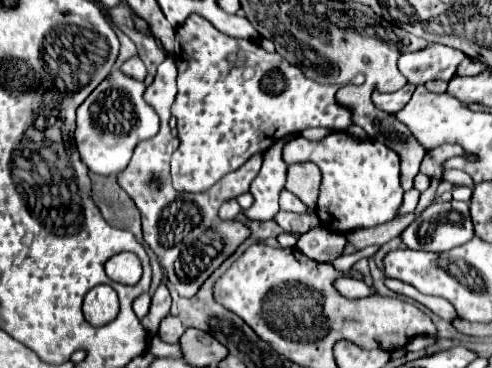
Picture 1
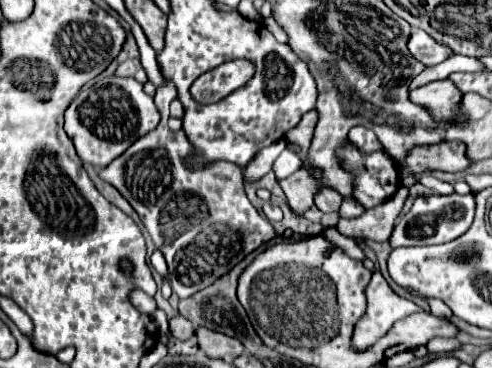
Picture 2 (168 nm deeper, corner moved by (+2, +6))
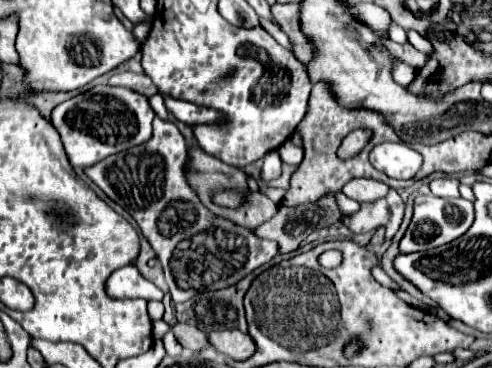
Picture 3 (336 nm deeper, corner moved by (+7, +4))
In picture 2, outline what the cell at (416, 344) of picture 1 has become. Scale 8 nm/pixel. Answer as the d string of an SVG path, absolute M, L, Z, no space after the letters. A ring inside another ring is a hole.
M433 338L427 344L429 352L451 352L455 348L459 348L459 342L455 338Z

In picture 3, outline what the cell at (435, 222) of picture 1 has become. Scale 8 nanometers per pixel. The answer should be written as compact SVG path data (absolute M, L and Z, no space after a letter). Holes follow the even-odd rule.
M416 196L412 222L400 240L400 252L422 252L430 248L444 246L460 238L474 222L474 206L464 198L436 198L436 196Z

